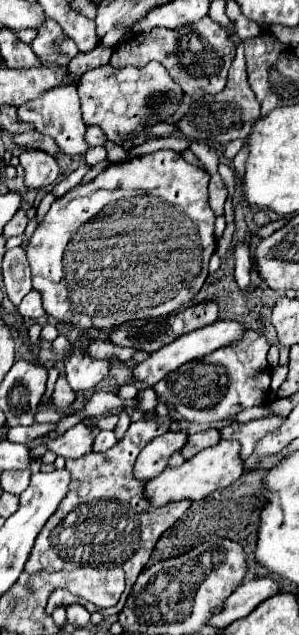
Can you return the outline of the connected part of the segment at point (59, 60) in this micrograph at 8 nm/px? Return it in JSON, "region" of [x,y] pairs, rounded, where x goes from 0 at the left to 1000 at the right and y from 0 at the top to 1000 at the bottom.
{"region":[[[154,28],[154,31],[120,44],[120,50],[127,50],[127,57],[114,60],[114,66],[107,66],[100,72],[107,72],[114,85],[134,91],[134,98],[140,98],[147,104],[181,101],[181,104],[221,107],[227,98],[234,98],[234,91],[227,91],[221,85],[207,85],[201,76],[194,76],[194,66],[221,60],[221,54],[214,54],[214,47],[201,44],[201,38],[194,38],[187,31],[174,31],[174,28]]]}

